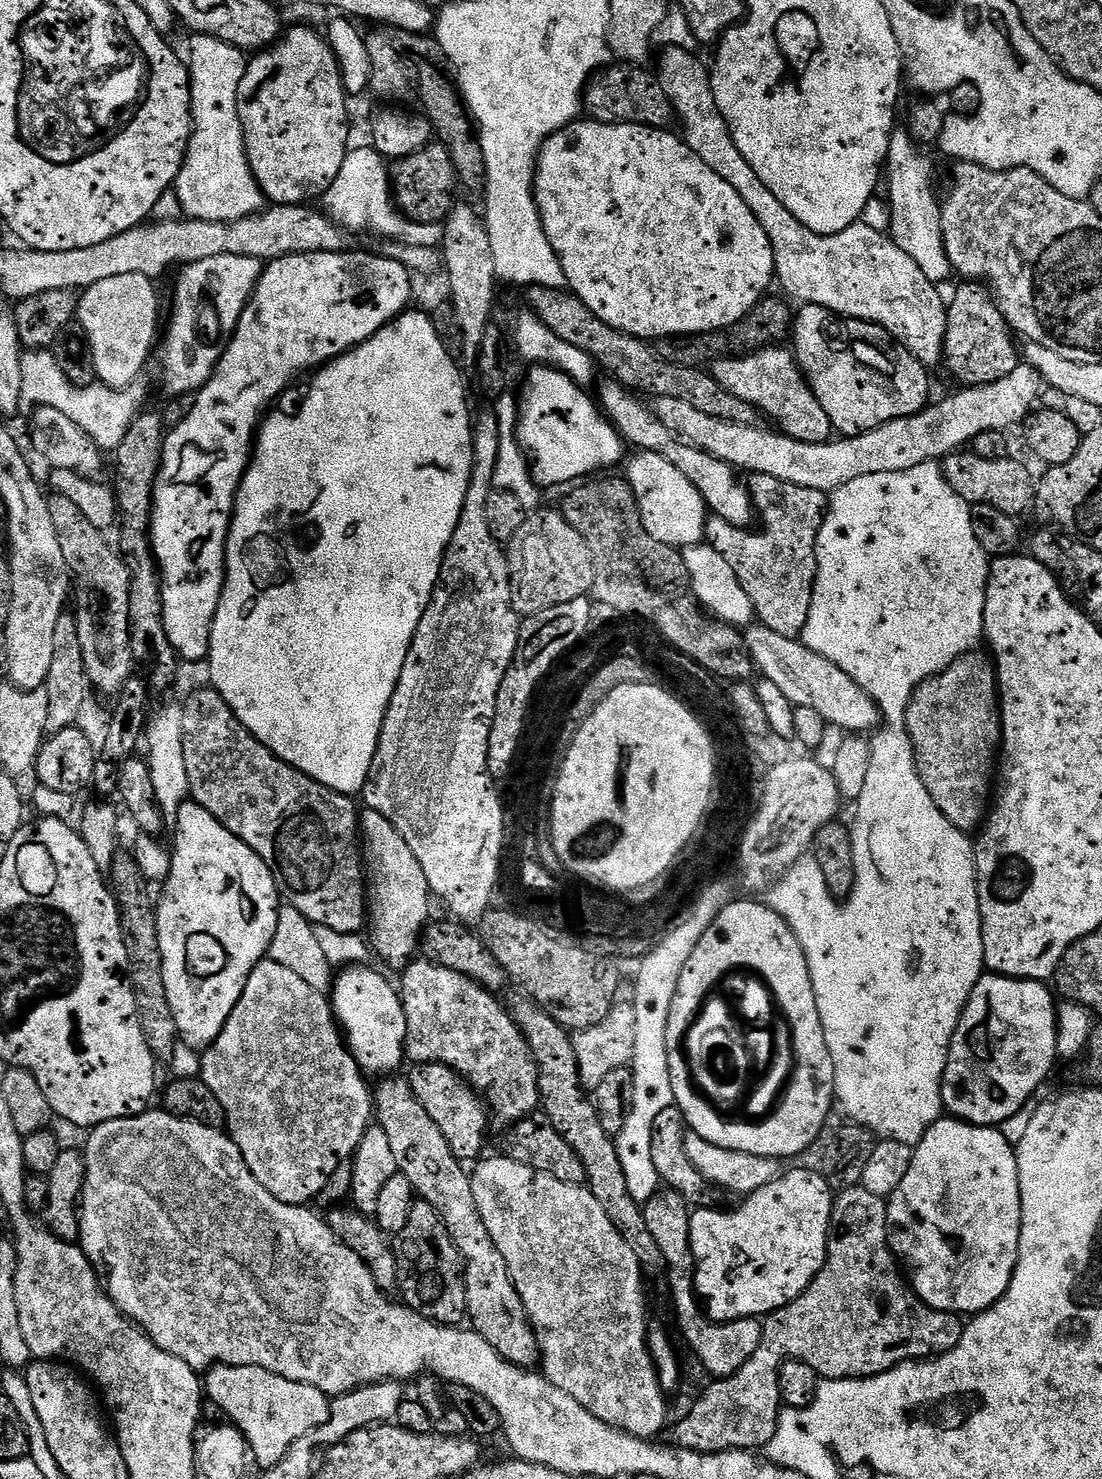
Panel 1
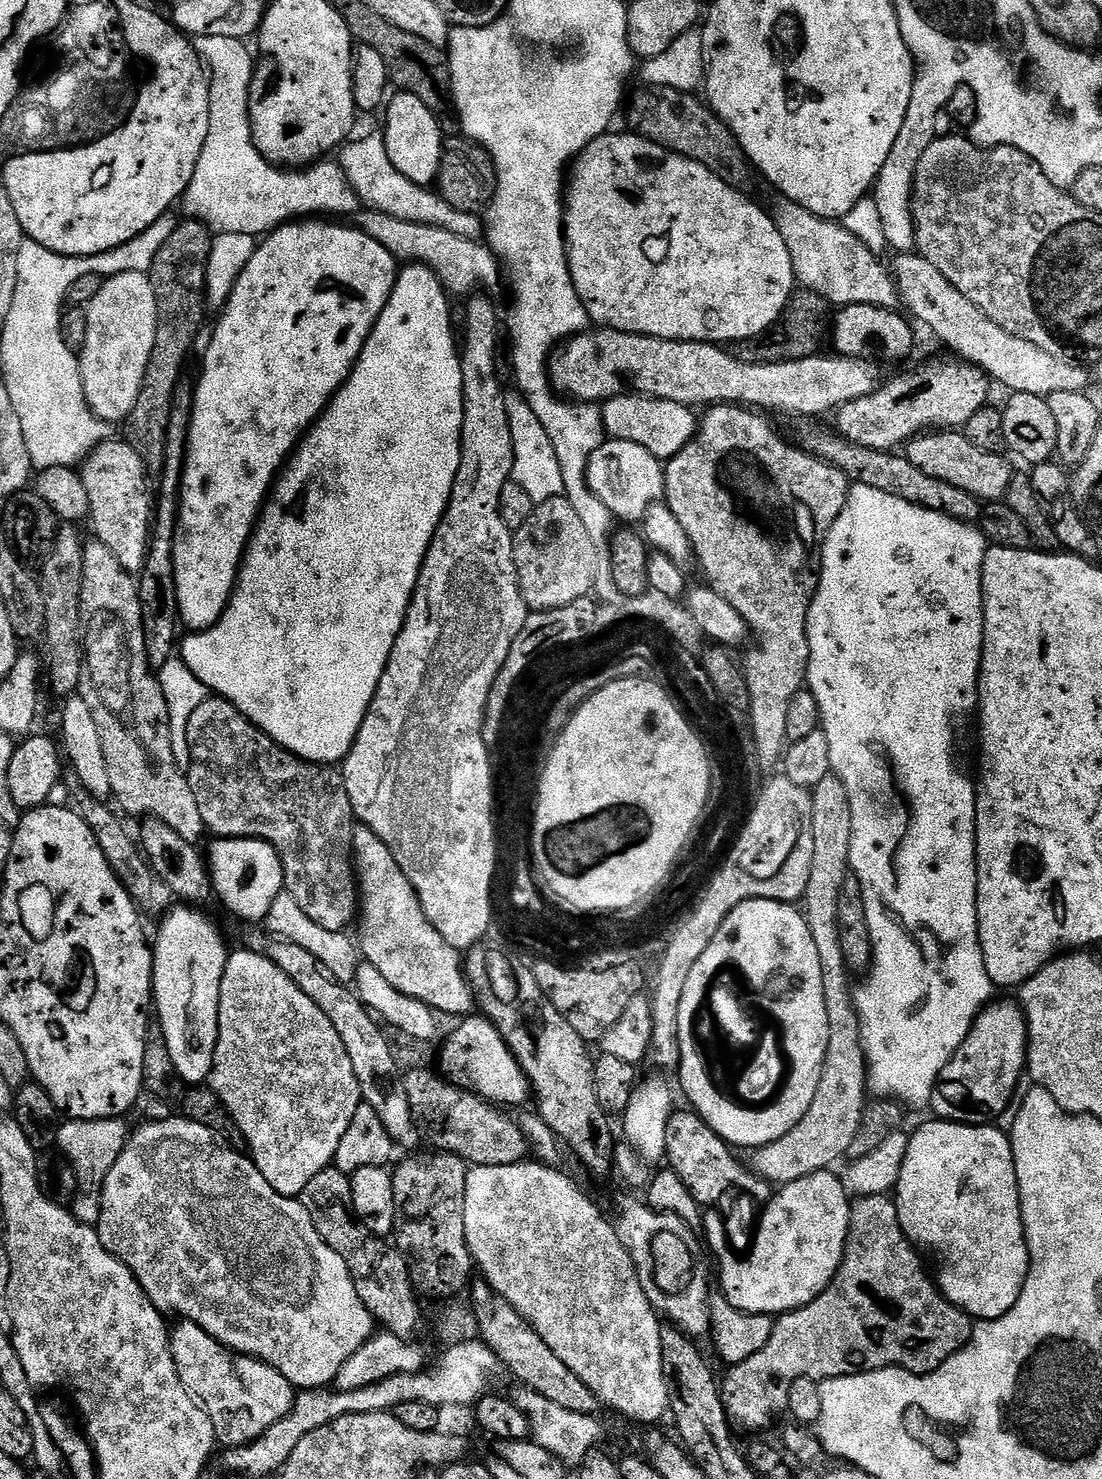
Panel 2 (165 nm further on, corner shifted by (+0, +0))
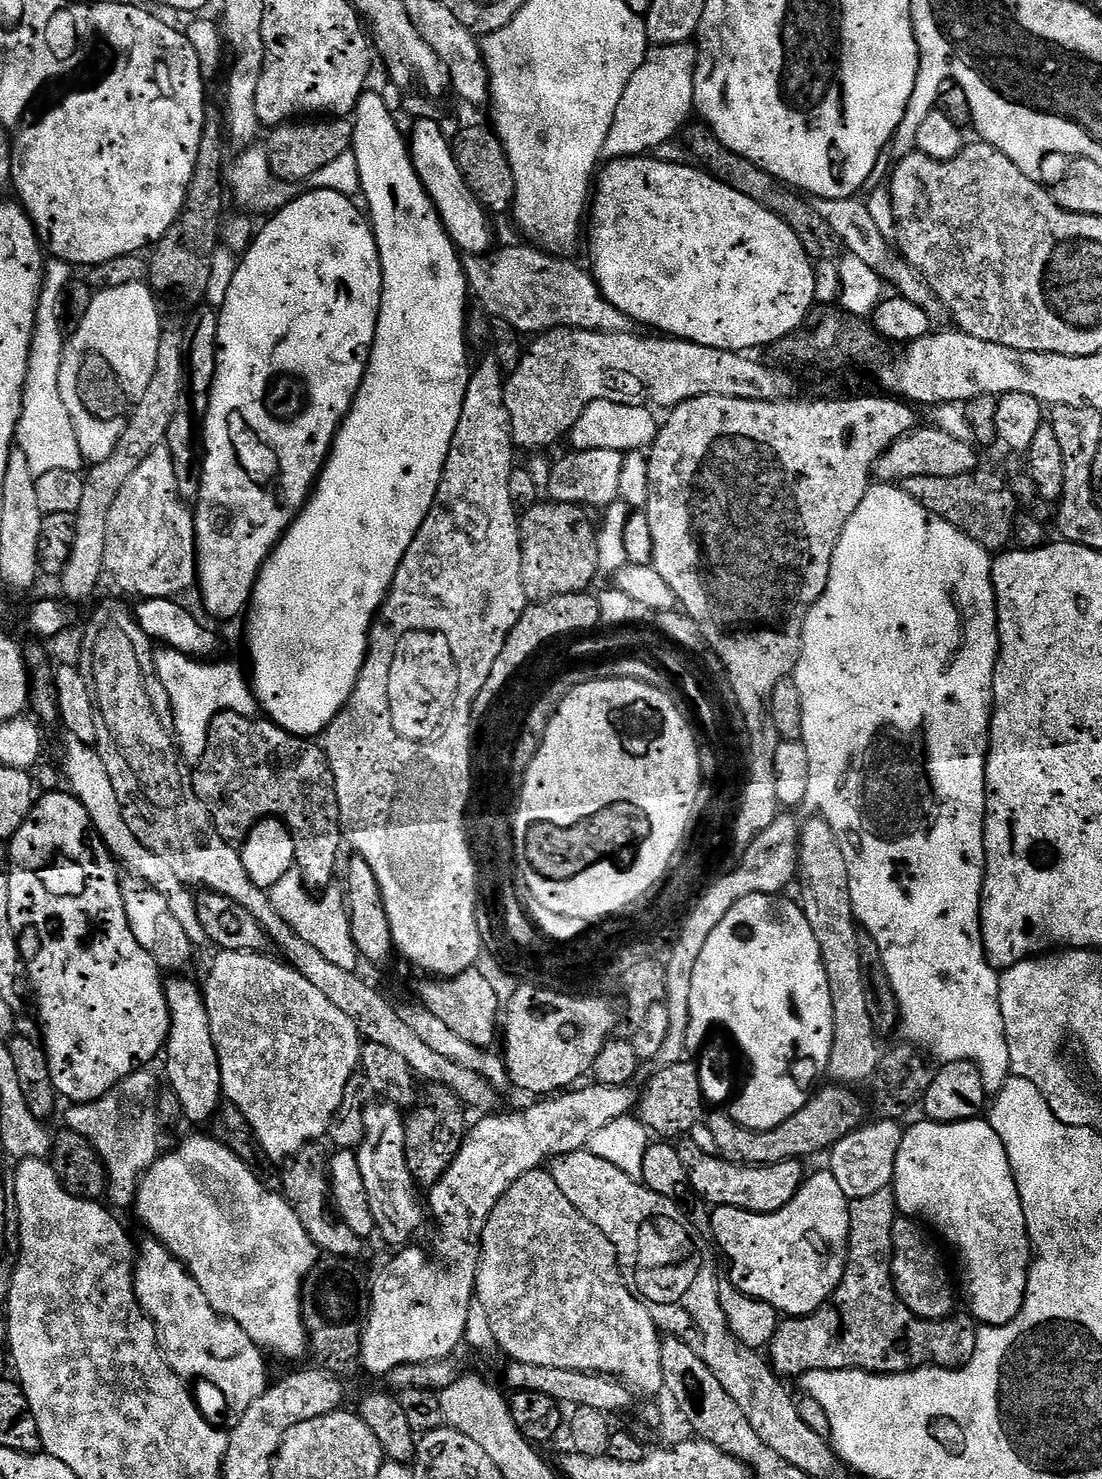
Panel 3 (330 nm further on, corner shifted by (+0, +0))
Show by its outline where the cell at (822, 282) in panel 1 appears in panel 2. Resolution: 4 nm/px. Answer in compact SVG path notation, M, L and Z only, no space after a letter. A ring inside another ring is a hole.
M776 194L773 197L770 207L772 221L776 223L778 234L782 234L782 242L786 242L786 250L790 250L790 262L797 281L807 291L818 293L832 306L869 304L879 308L897 307L896 282L891 271L872 257L875 256L873 249L854 238L843 223L823 220L785 196Z

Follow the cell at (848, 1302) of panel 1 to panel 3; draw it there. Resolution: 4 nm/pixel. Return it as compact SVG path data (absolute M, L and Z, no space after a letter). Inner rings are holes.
M891 1187L883 1188L878 1190L878 1194L869 1194L866 1198L851 1201L848 1209L850 1210L850 1234L848 1235L848 1259L844 1261L844 1280L836 1287L836 1293L817 1312L812 1313L811 1316L788 1318L781 1323L771 1344L766 1349L776 1375L781 1378L789 1378L788 1376L799 1378L814 1370L846 1370L847 1368L859 1368L862 1372L877 1374L895 1374L897 1372L911 1372L917 1368L925 1367L929 1361L938 1368L965 1368L970 1362L970 1358L974 1358L974 1350L978 1346L980 1328L977 1321L973 1320L971 1315L968 1314L963 1314L964 1316L956 1314L947 1320L920 1320L900 1301L900 1295L897 1294L896 1287L892 1284L892 1231L894 1230L894 1222L898 1219L895 1191Z

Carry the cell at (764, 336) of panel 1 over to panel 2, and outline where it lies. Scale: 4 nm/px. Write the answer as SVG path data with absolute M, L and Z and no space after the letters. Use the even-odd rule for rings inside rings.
M797 290L788 299L784 312L768 329L766 338L741 340L735 345L734 354L747 364L777 364L778 362L798 362L810 358L821 351L830 332L830 305L816 292Z

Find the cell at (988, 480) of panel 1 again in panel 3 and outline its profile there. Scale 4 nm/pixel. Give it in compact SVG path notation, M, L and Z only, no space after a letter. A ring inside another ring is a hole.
M935 426L917 427L898 438L876 460L874 476L877 481L896 484L906 478L954 478L958 474L977 471L973 445L946 434Z

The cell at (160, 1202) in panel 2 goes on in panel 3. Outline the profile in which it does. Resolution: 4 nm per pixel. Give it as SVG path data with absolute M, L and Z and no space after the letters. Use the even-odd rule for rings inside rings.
M192 1134L181 1139L179 1143L180 1145L173 1152L166 1153L167 1151L165 1151L163 1154L157 1155L156 1161L149 1166L148 1171L140 1180L134 1213L136 1212L137 1218L148 1227L147 1235L151 1239L157 1240L176 1259L181 1260L188 1273L198 1282L198 1286L202 1286L202 1294L206 1294L206 1299L210 1301L210 1306L214 1306L216 1313L228 1320L238 1322L238 1326L242 1326L242 1330L246 1330L246 1334L250 1334L252 1341L265 1353L273 1352L274 1355L281 1356L284 1360L300 1360L303 1356L307 1357L310 1349L308 1332L304 1328L300 1293L304 1290L304 1279L308 1276L308 1271L316 1265L318 1249L306 1234L302 1222L298 1222L298 1214L294 1214L294 1210L279 1191L268 1188L229 1148L219 1144L211 1135L195 1136Z

